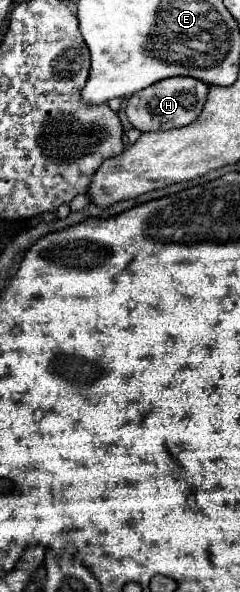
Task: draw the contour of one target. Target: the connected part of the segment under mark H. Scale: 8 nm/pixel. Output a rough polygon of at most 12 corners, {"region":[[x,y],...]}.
{"region":[[165,78],[127,102],[141,132],[191,124],[209,86]]}

